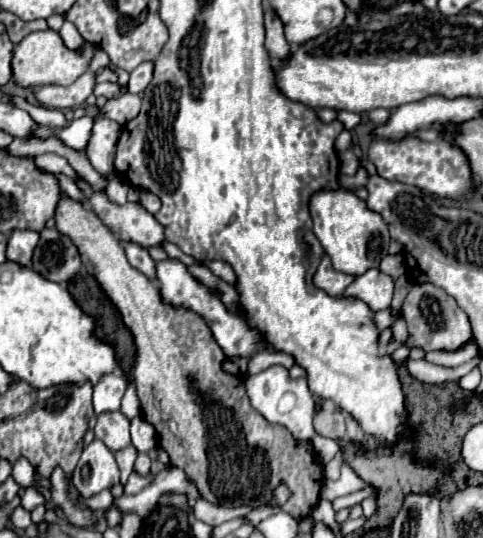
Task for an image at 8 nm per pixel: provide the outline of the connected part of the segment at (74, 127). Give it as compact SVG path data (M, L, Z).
M84 115L80 119L70 121L66 127L46 127L46 125L38 125L38 129L32 131L34 137L46 139L46 137L56 137L60 139L66 147L74 149L74 151L84 151L86 143L88 143L88 131L92 129L94 119Z

